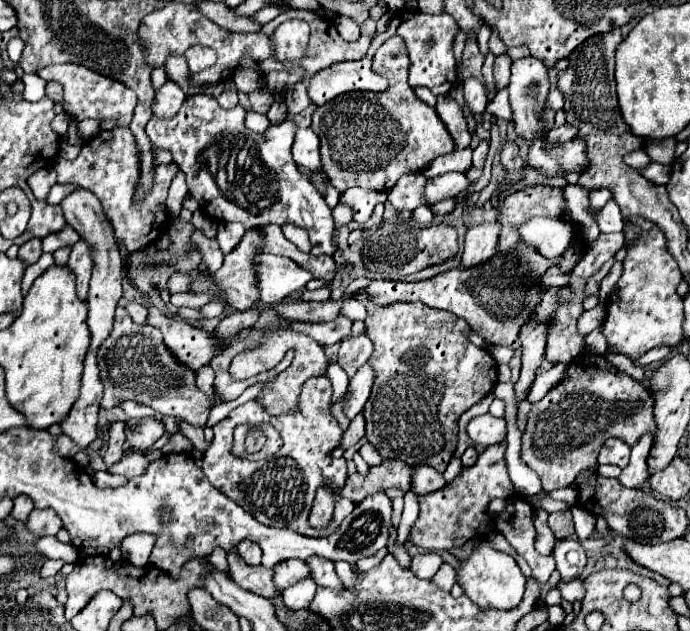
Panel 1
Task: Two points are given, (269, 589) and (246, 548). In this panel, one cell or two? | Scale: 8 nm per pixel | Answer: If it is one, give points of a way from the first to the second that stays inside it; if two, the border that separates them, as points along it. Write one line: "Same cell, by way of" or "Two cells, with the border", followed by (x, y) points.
Two cells, with the border (237, 547), (239, 554), (243, 557), (243, 560), (247, 564), (252, 564), (253, 566), (262, 564)

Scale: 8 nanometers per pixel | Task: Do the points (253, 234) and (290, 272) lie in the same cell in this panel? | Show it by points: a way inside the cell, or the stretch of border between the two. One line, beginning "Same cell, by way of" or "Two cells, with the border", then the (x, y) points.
Two cells, with the border (259, 304), (261, 289), (257, 280), (256, 259), (258, 259), (258, 257), (260, 257), (260, 255), (263, 255), (264, 253)

